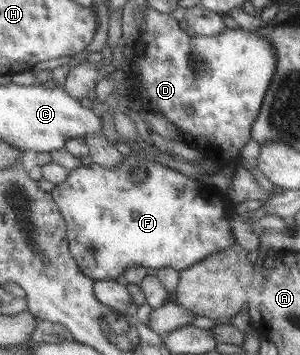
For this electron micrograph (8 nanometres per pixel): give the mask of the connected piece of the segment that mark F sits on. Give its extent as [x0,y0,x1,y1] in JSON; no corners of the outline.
[53,150,236,281]

